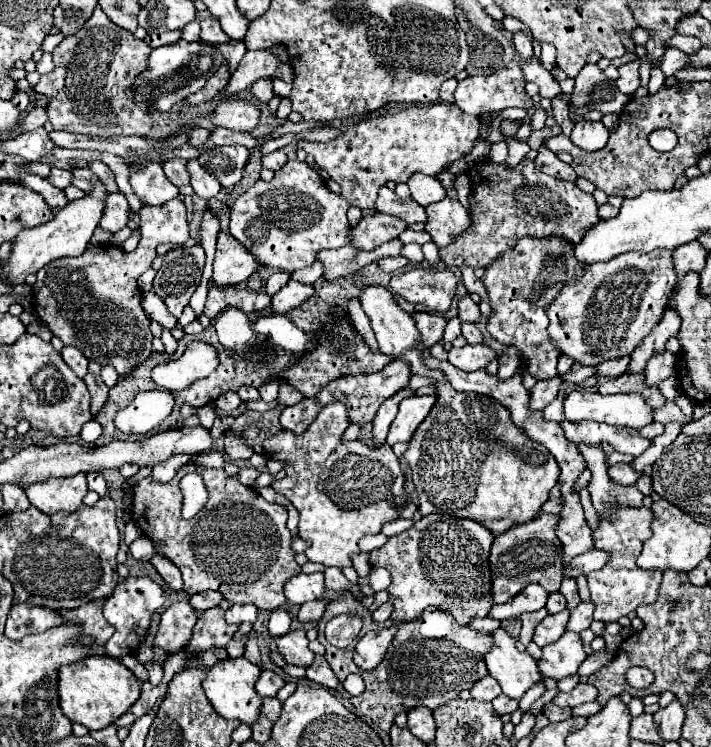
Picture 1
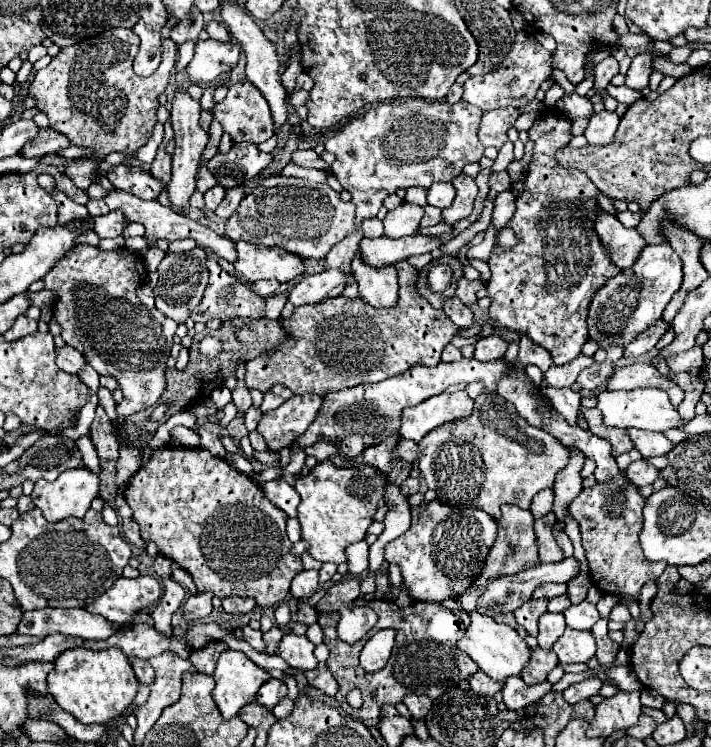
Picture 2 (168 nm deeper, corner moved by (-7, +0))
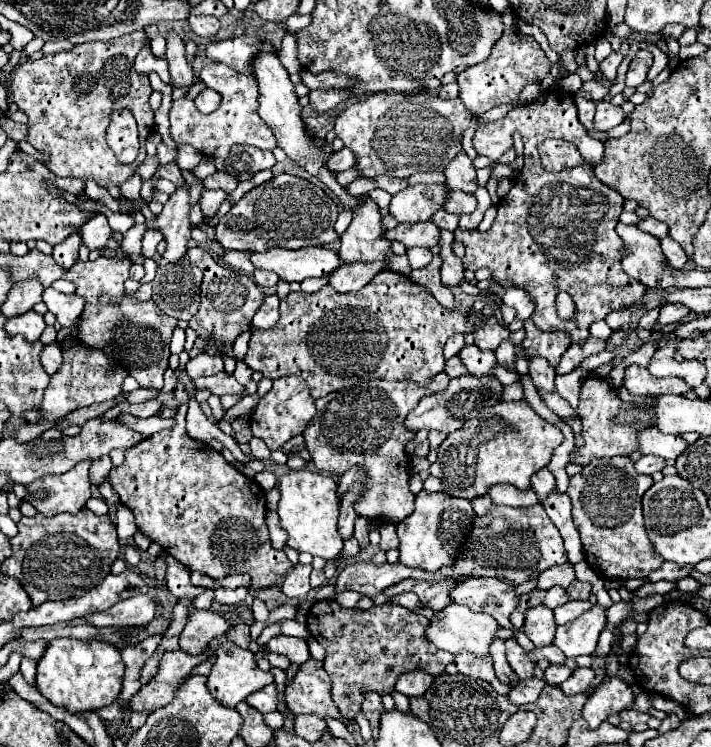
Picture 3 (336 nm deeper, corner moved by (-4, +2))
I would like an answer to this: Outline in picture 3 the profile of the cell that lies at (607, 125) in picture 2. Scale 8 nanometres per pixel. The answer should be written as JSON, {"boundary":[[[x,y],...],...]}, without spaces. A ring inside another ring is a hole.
{"boundary":[[[609,100],[597,102],[597,112],[595,112],[595,130],[611,130],[619,126],[625,120],[625,112],[621,106],[613,106]]]}

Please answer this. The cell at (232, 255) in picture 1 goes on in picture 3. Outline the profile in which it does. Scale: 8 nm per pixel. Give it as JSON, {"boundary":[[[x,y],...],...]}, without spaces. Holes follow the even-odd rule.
{"boundary":[[[311,246],[303,250],[267,250],[251,254],[251,262],[261,270],[275,272],[285,282],[303,282],[305,278],[323,278],[343,266],[339,254],[325,246]]]}

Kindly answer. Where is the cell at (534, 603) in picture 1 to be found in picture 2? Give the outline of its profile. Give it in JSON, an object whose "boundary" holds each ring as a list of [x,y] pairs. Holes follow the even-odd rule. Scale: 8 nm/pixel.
{"boundary":[[[540,584],[534,592],[532,592],[532,600],[538,600],[538,598],[546,598],[546,600],[552,600],[556,596],[562,596],[566,594],[566,584]]]}

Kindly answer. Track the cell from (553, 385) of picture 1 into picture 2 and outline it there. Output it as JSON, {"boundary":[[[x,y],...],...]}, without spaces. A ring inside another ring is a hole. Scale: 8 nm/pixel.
{"boundary":[[[580,354],[578,358],[574,358],[572,362],[568,362],[568,364],[564,364],[564,366],[550,366],[550,370],[544,372],[544,380],[546,380],[548,386],[552,386],[552,388],[564,388],[564,386],[570,388],[570,386],[576,382],[578,374],[580,374],[584,368],[592,366],[592,364],[594,364],[592,358]]]}

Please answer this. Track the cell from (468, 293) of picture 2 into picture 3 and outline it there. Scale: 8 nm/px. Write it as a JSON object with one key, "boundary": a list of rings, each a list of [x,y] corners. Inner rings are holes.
{"boundary":[[[441,230],[439,246],[441,246],[441,282],[447,288],[457,288],[463,280],[463,264],[453,252],[454,233],[448,230]]]}

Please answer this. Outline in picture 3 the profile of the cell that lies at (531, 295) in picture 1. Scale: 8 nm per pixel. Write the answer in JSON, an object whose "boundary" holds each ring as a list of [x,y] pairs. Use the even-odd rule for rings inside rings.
{"boundary":[[[543,90],[531,104],[509,110],[507,116],[503,116],[499,126],[493,126],[493,122],[479,124],[475,130],[473,148],[477,150],[479,156],[491,158],[491,146],[493,144],[513,144],[513,142],[509,142],[511,140],[509,136],[513,136],[515,132],[521,134],[523,144],[525,144],[525,166],[517,174],[517,182],[513,184],[509,194],[499,202],[499,214],[497,214],[493,226],[487,232],[457,228],[455,240],[465,246],[463,264],[471,264],[473,270],[489,268],[493,272],[493,280],[511,280],[531,296],[531,300],[537,306],[535,314],[533,314],[533,322],[541,330],[567,330],[571,334],[573,342],[581,342],[583,338],[589,336],[589,326],[595,320],[603,320],[611,310],[621,310],[621,308],[641,302],[641,298],[647,290],[647,286],[643,286],[641,282],[631,278],[621,266],[621,260],[625,254],[625,244],[619,238],[619,234],[615,232],[615,226],[619,222],[625,200],[617,190],[609,188],[593,174],[593,166],[603,160],[605,146],[603,146],[603,142],[591,138],[587,134],[587,130],[583,128],[583,124],[579,122],[573,96],[569,96],[565,92]],[[545,138],[561,138],[561,140],[575,144],[579,148],[583,164],[569,168],[565,172],[559,172],[559,174],[545,172],[541,166],[539,154],[537,154],[537,144],[543,142]],[[561,290],[569,292],[577,306],[575,318],[567,320],[567,322],[561,320],[555,310],[555,296]]]}

